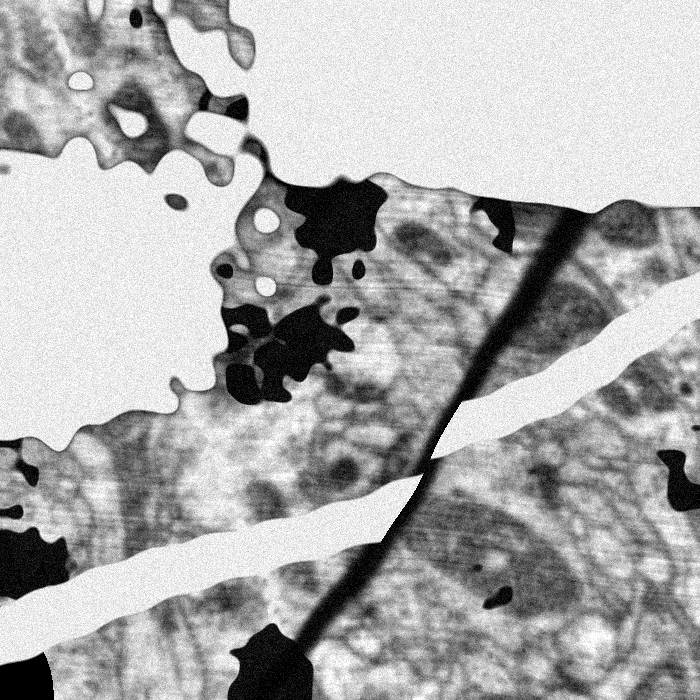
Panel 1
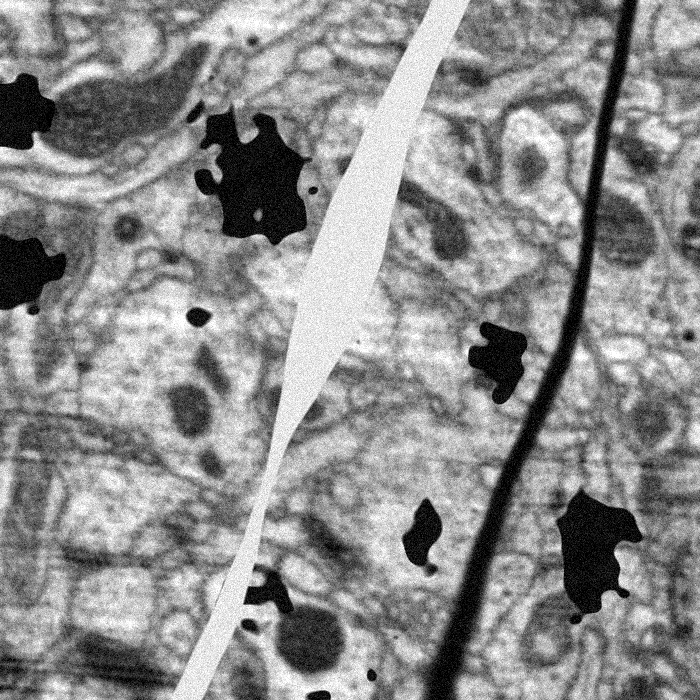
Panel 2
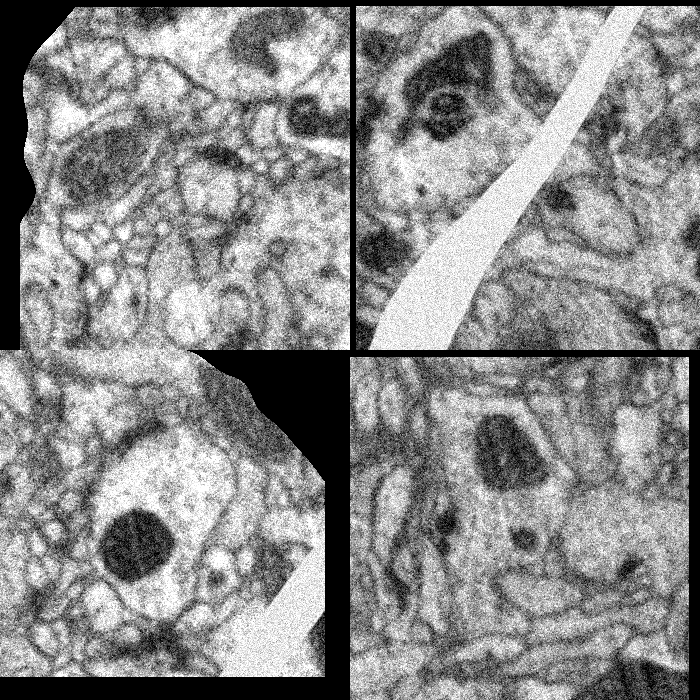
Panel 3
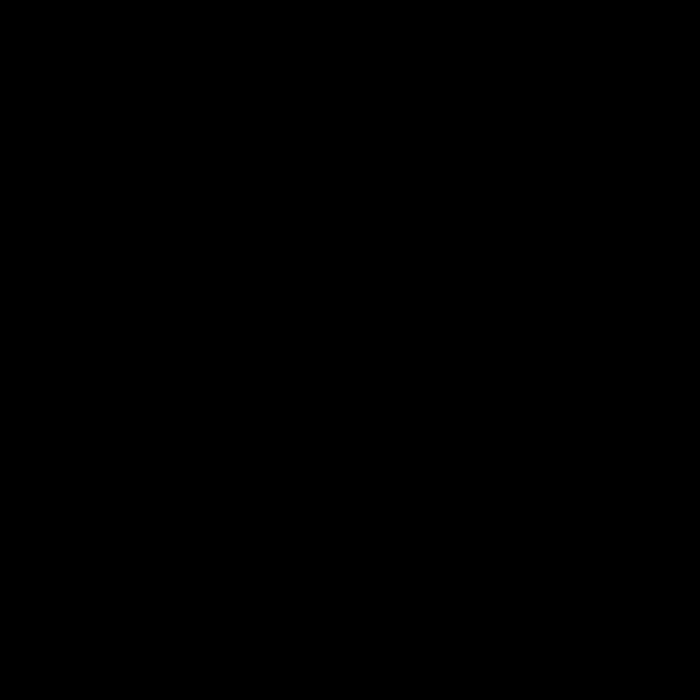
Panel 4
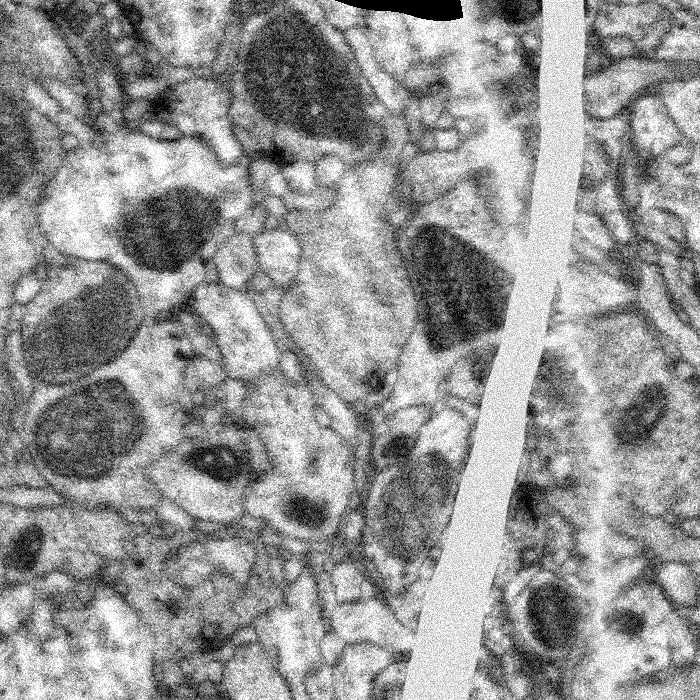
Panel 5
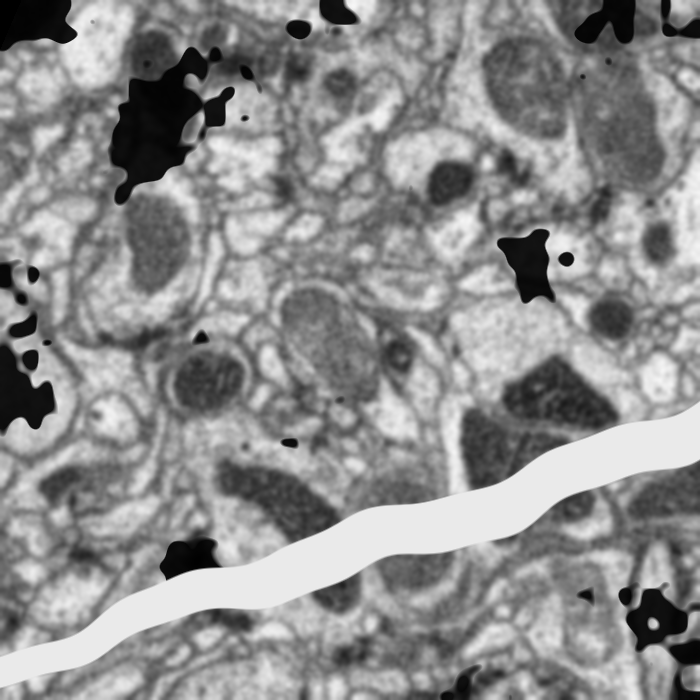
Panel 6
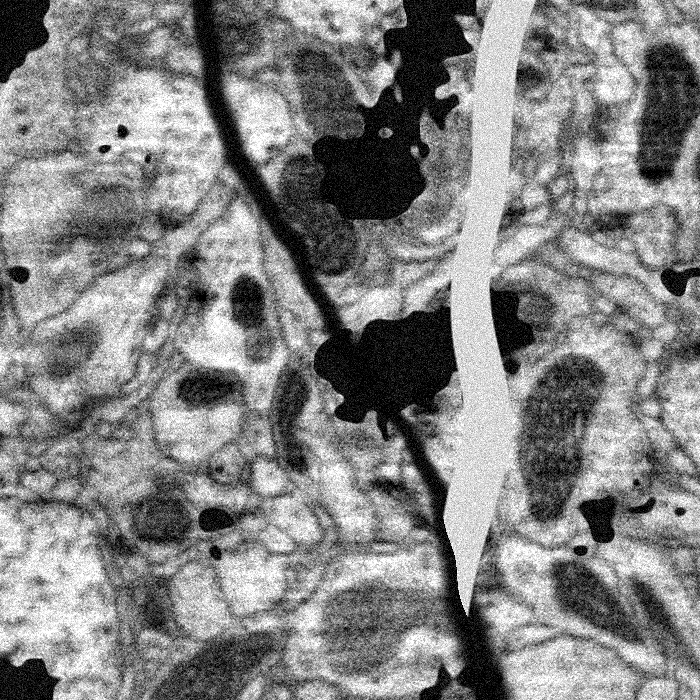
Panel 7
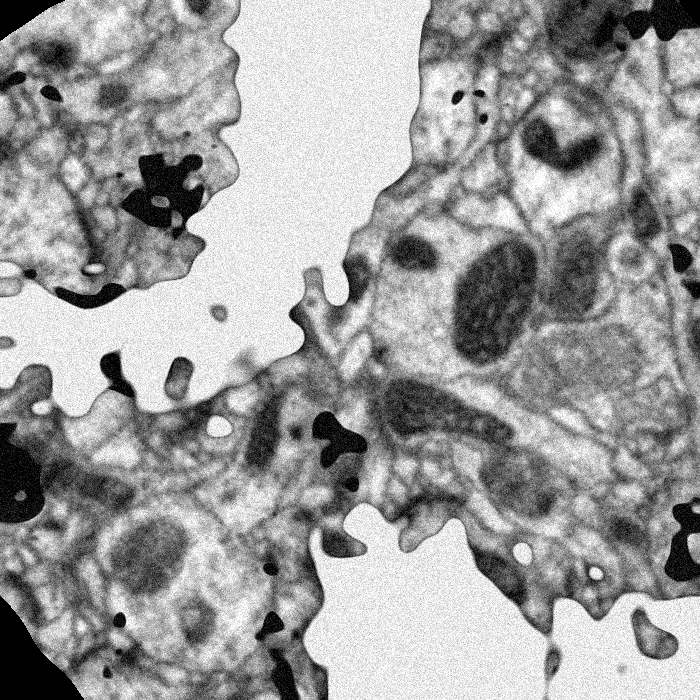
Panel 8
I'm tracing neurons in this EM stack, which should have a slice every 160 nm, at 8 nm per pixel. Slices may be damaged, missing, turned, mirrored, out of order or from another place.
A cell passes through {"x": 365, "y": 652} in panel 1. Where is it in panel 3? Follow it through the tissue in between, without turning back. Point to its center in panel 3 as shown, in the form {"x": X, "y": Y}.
{"x": 103, "y": 606}

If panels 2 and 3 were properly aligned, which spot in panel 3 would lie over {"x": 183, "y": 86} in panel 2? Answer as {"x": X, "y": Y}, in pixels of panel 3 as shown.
{"x": 596, "y": 692}

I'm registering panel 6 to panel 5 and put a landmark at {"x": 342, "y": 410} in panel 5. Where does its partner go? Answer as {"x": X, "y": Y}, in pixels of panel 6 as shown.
{"x": 457, "y": 300}

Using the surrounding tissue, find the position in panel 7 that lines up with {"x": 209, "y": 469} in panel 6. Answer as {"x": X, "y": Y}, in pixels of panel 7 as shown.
{"x": 551, "y": 501}

